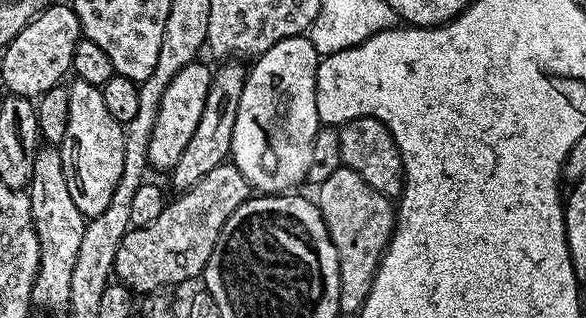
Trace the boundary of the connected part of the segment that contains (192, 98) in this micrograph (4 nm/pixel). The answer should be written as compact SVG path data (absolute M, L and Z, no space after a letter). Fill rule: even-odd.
M201 61L186 65L181 72L167 85L167 93L163 93L163 101L159 101L159 113L155 117L155 129L151 129L149 142L149 167L173 168L183 157L183 149L187 149L187 141L191 141L191 133L195 133L195 125L203 117L203 107L207 105L209 86L213 84L213 71L205 68Z

